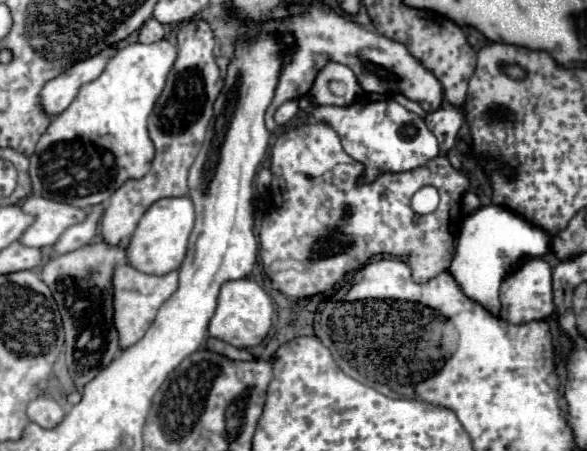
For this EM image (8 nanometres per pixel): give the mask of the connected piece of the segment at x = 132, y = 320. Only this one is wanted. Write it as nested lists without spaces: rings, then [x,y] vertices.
[[[121,264],[115,268],[113,286],[115,286],[115,324],[121,336],[121,348],[129,348],[137,340],[141,340],[141,336],[149,330],[159,306],[175,292],[177,272],[153,276],[135,270],[131,264]]]

